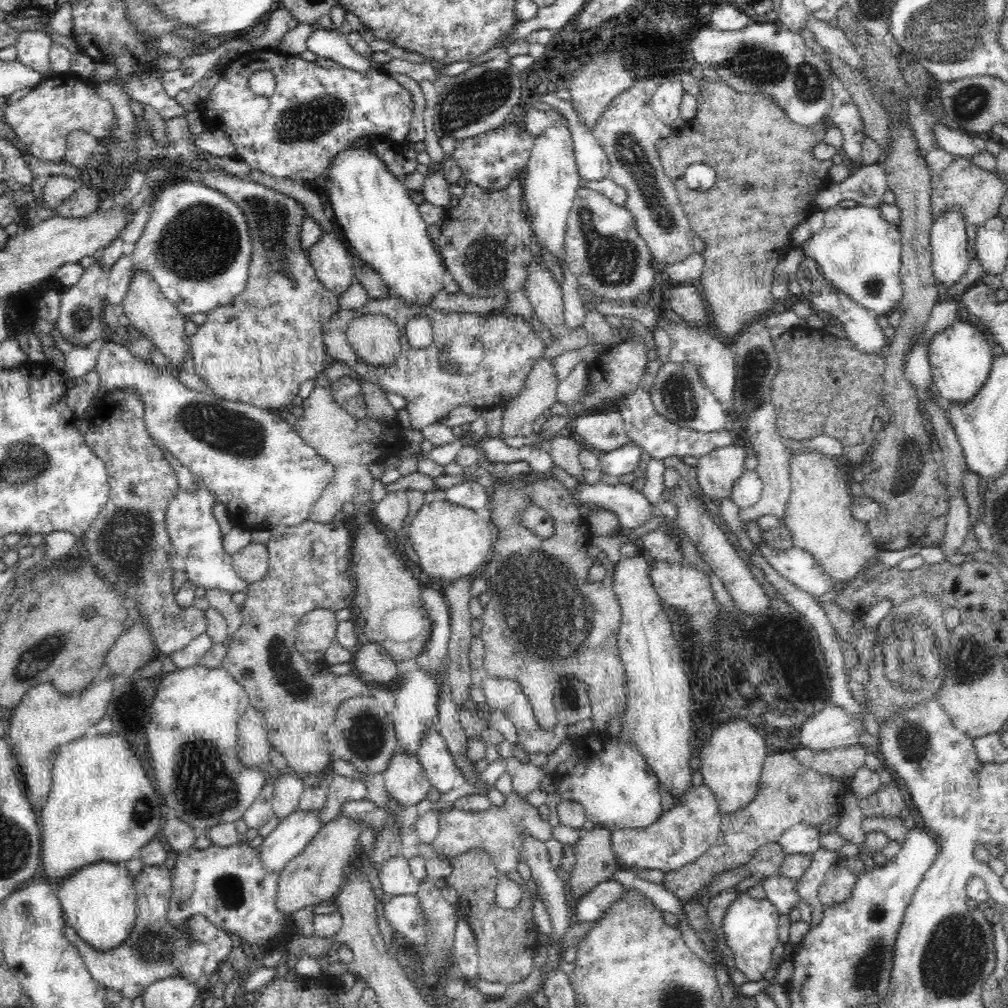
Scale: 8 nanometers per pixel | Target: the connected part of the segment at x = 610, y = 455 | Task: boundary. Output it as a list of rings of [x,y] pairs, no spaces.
[[[634,444],[616,448],[609,452],[599,452],[602,472],[613,476],[624,476],[632,473],[642,458],[642,448]]]

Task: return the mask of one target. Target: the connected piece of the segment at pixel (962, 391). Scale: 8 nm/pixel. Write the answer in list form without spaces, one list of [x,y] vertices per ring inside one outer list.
[[[955,320],[944,328],[943,332],[937,333],[927,344],[929,363],[933,384],[938,395],[943,399],[950,400],[950,404],[962,404],[971,401],[983,384],[987,381],[991,371],[991,364],[995,356],[993,348],[984,334],[976,326],[968,321]]]

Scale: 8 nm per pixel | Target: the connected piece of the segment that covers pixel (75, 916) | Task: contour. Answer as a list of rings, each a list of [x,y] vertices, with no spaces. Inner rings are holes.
[[[98,862],[84,867],[58,888],[58,899],[66,917],[66,923],[78,938],[97,953],[107,953],[124,943],[136,924],[137,892],[134,877],[125,864]]]

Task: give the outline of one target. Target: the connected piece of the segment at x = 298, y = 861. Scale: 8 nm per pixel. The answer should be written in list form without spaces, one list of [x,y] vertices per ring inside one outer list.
[[[348,815],[337,816],[320,828],[304,850],[292,858],[284,870],[281,870],[278,878],[278,911],[291,916],[307,906],[330,901],[334,894],[338,894],[343,886],[342,877],[346,875],[350,860],[356,852],[361,830],[360,823]]]

